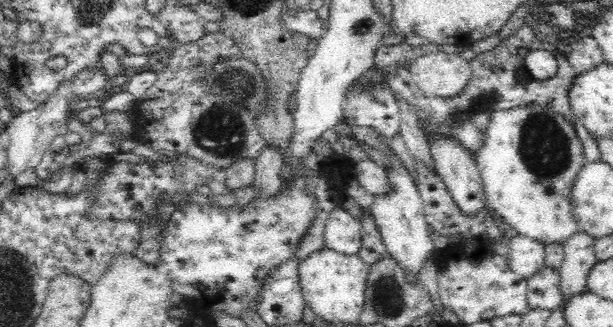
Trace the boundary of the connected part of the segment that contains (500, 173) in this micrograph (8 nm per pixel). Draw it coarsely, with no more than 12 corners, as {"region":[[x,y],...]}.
{"region":[[546,105],[490,114],[486,208],[543,245],[579,230],[582,141]]}

